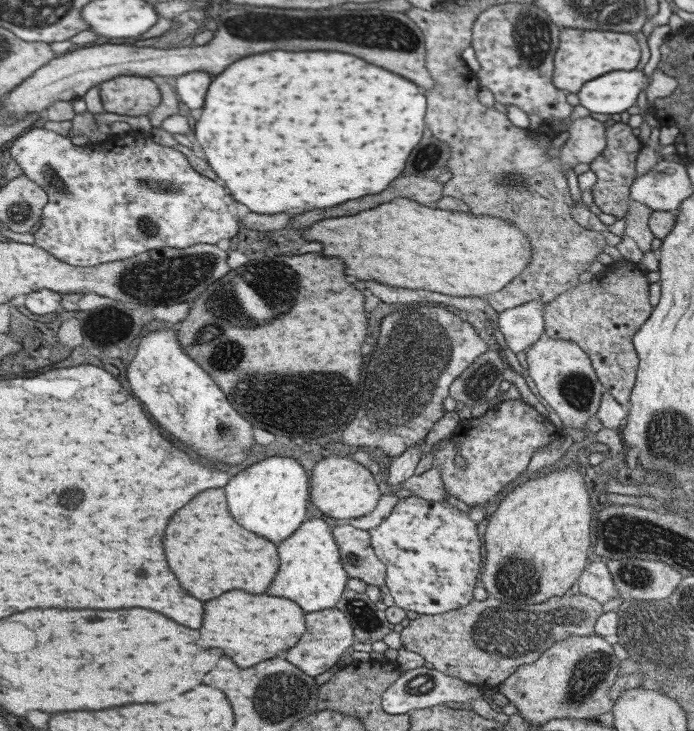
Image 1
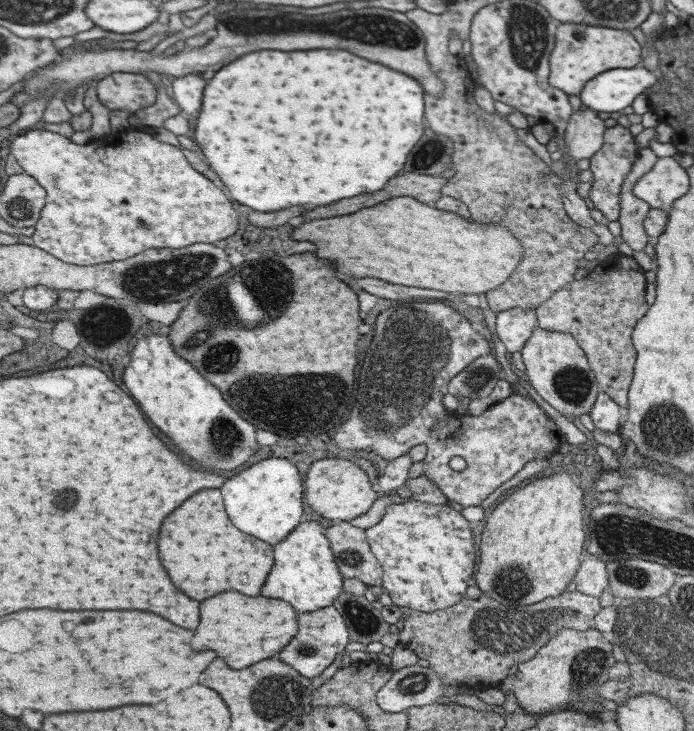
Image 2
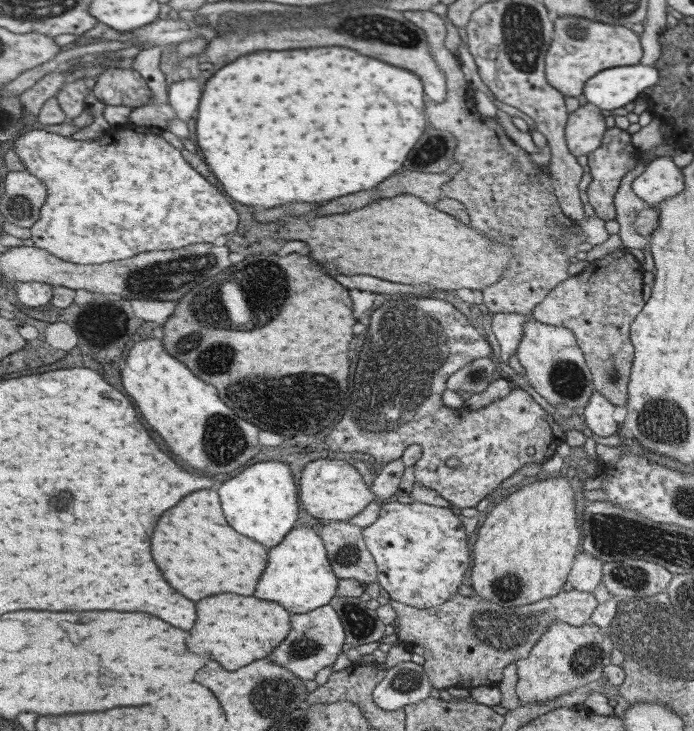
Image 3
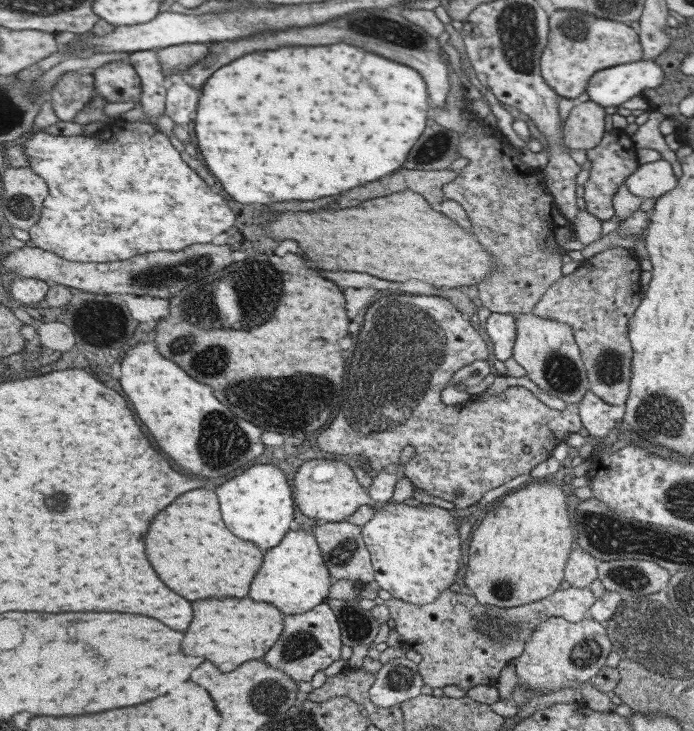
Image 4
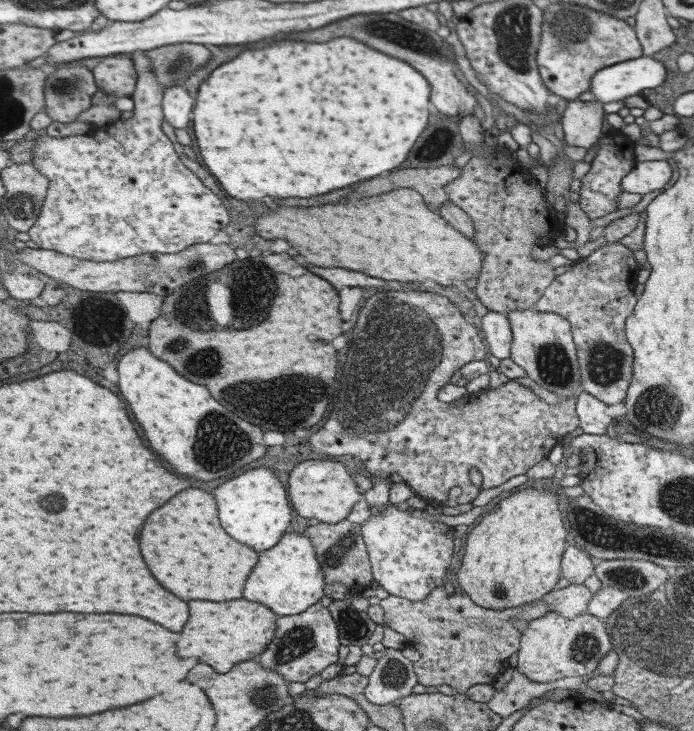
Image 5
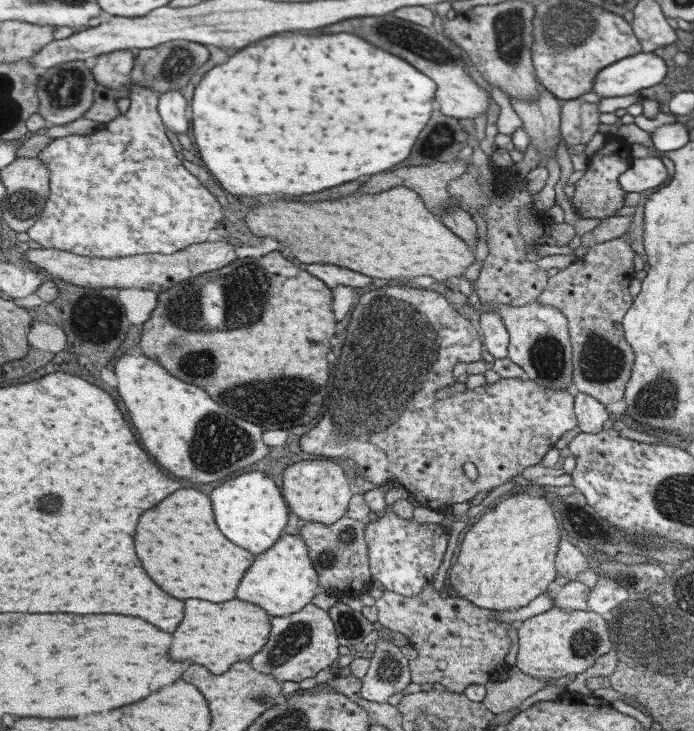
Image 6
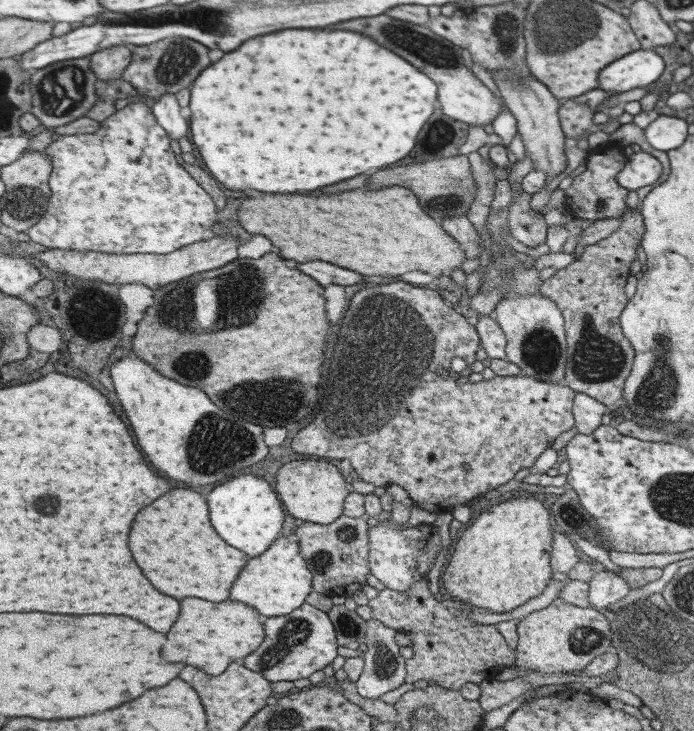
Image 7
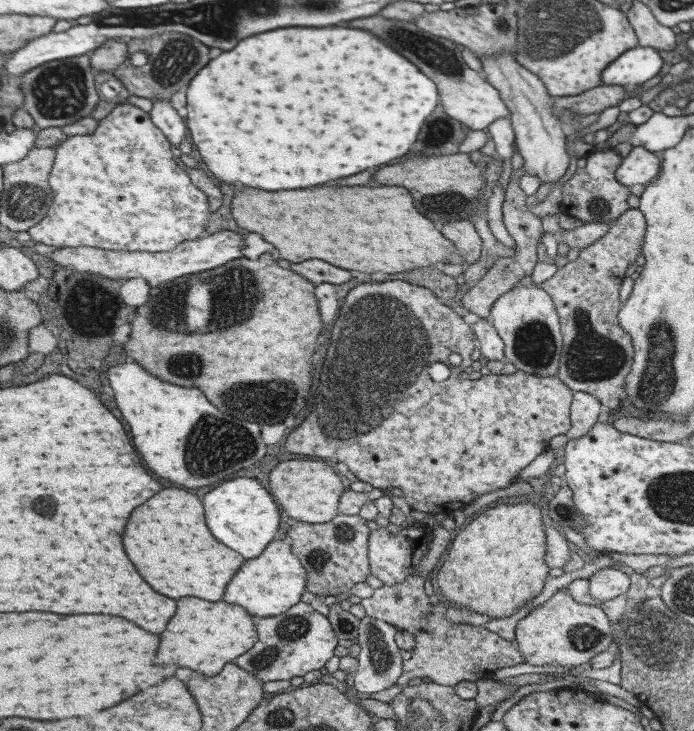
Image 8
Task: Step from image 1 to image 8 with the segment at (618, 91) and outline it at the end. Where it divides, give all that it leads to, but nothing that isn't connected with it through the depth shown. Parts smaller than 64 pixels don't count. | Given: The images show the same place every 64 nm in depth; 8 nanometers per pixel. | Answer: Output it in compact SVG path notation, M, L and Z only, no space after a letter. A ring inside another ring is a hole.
M641 47L629 48L621 60L613 60L613 64L605 68L605 85L625 86L633 88L643 86L645 82L655 77L661 70L661 58L653 48Z

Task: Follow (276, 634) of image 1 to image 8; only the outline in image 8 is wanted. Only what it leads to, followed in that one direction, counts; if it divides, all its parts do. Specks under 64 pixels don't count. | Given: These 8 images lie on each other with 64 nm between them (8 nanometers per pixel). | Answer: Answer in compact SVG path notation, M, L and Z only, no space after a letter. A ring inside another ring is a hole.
M185 596L179 600L173 624L169 624L169 628L161 634L161 652L157 652L157 664L177 664L181 668L193 668L203 676L215 676L219 670L223 670L223 664L232 662L239 654L249 652L258 638L255 618L241 606Z

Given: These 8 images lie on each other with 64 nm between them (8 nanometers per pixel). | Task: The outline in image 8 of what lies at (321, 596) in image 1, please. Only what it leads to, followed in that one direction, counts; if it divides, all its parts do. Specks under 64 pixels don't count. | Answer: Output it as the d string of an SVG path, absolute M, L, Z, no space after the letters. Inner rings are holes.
M285 538L273 540L263 554L253 560L245 560L245 564L241 564L241 572L233 576L229 592L225 592L225 602L245 608L245 612L251 612L255 619L282 617L289 607L296 606L300 602L301 593L306 589L308 574L288 543Z

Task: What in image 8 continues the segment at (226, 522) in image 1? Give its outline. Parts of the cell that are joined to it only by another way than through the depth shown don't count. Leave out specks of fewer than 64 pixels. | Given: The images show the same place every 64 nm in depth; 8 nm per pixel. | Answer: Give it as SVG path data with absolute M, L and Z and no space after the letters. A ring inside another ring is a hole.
M165 488L161 490L149 504L143 504L137 512L133 512L133 520L129 520L129 532L125 532L125 548L129 548L129 558L137 568L141 568L141 576L157 588L157 592L169 598L183 598L183 596L197 596L201 600L215 602L221 598L221 592L233 572L241 566L243 558L221 546L205 528L203 524L203 506L201 502L189 492L179 488Z

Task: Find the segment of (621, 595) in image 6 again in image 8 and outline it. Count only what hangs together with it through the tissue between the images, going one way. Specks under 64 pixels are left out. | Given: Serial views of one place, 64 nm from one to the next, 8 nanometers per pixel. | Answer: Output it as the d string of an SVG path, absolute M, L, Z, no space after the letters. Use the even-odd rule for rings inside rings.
M610 567L599 569L587 579L589 595L600 603L625 594L630 585L627 574Z

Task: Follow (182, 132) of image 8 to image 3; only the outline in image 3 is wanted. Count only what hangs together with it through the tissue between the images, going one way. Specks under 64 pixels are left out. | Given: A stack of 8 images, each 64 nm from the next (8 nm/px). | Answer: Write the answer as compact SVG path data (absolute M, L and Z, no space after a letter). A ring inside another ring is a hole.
M176 78L168 91L168 104L176 112L175 118L180 121L195 118L197 114L197 100L201 96L201 88L195 80Z

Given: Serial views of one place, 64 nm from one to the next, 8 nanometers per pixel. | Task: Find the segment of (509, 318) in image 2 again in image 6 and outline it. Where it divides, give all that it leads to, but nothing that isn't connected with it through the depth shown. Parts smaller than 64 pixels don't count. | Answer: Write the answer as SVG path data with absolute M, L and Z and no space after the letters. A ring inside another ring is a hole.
M494 312L479 313L479 332L484 340L485 350L493 358L505 358L507 356L507 345L509 336L502 326L499 314Z

